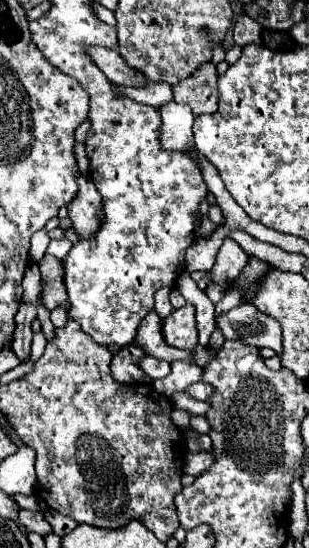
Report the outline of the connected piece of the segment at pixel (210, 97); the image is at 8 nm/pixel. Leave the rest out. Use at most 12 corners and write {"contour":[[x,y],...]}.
{"contour":[[212,62],[174,86],[174,100],[194,116],[218,108]]}

